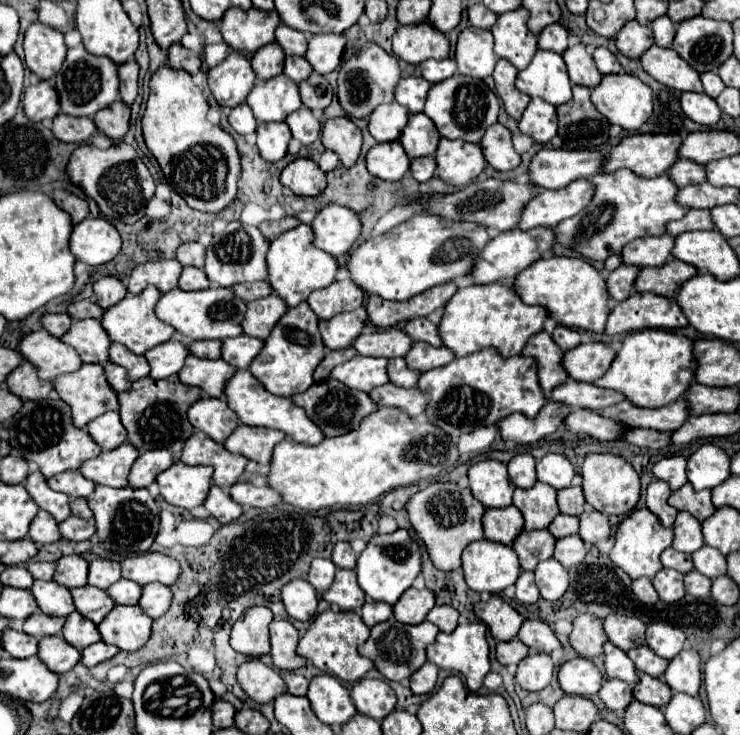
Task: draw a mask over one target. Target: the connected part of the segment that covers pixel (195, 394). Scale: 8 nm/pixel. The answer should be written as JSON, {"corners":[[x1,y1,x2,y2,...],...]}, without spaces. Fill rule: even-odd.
{"corners":[[169,376,165,380,141,378,131,384,129,392,119,392,119,414,121,422,127,428,127,440,139,450,147,452,153,448,165,448,175,440,185,442,193,434,193,426,189,424,187,410,201,398,201,388,193,388,181,384,177,376]]}

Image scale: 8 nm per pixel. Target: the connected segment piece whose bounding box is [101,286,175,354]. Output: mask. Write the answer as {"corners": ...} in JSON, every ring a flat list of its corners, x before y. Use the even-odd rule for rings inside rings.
{"corners":[[149,286,137,296,127,294,121,300,121,304,115,304,109,310,105,310,105,316,103,316,101,324,107,330,111,342,119,342,119,344,127,346,131,352,145,354,147,350,155,348,157,344,163,344,163,342,171,340,171,336,175,334,175,328,165,324,165,322,161,322,157,318,157,314,155,314,155,306,157,306,159,298,161,298,161,292,157,288,153,288,153,286]]}

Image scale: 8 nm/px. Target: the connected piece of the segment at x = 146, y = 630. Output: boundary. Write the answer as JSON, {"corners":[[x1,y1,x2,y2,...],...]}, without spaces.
{"corners":[[115,606,97,628,107,644,115,644,117,648,131,652,131,650,139,650,147,642,147,638,151,636,151,624,153,620,145,616,145,612,141,612,139,606]]}

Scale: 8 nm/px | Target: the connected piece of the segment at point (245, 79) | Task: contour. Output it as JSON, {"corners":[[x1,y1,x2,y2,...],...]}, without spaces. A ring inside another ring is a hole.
{"corners":[[231,52,219,66,209,70,209,88,221,106,235,108,245,102,245,96,255,84,255,74,251,62,239,54]]}

